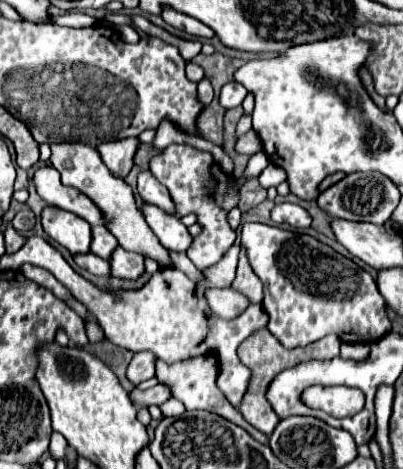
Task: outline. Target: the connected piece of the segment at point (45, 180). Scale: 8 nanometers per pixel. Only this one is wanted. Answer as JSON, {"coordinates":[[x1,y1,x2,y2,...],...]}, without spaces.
{"coordinates":[[51,165,39,167,31,181,33,181,39,197,47,205,75,213,75,215,83,217,85,221,89,221,91,227,101,225,101,213,97,213,97,207,93,205,93,201,89,201,89,197,85,197,79,189,63,185,59,171,55,167,51,167]]}

